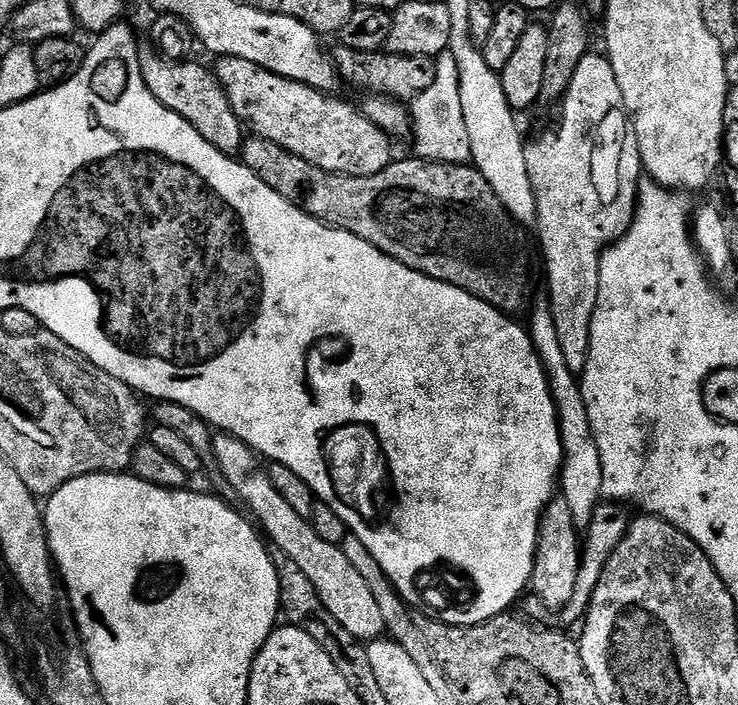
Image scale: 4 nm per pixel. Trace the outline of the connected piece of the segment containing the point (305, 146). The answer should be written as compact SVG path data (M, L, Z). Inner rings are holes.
M221 56L215 63L216 77L228 93L234 114L251 135L266 138L322 170L343 176L378 174L392 163L393 141L367 120L357 105L355 108L344 100L335 100L335 95L287 80L242 58Z

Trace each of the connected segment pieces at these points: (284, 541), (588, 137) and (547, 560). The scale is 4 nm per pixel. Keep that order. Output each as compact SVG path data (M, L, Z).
M220 434L213 439L211 459L216 460L220 467L219 475L230 482L235 499L244 500L251 519L270 541L271 547L282 550L282 554L291 558L298 565L298 570L310 578L314 590L318 590L318 598L322 598L322 606L326 606L326 610L330 610L330 614L334 614L334 618L338 618L338 622L342 622L342 626L346 626L354 638L362 642L381 639L386 629L382 622L382 610L374 594L370 594L370 586L366 586L358 570L350 566L343 547L318 538L310 521L302 518L302 514L298 514L298 510L294 510L294 506L290 506L290 502L286 502L278 490L274 490L268 469L255 450L242 443L237 436Z
M589 54L578 62L578 70L574 70L574 78L570 78L570 86L559 108L560 125L556 132L542 133L533 144L531 141L525 147L524 153L526 170L536 195L534 228L540 231L540 248L544 251L544 268L548 271L547 299L554 314L554 327L558 330L558 343L562 346L566 366L580 374L590 354L590 326L598 302L600 256L609 244L615 244L628 233L636 216L642 165L630 117L624 110L622 90L618 90L618 78L614 78L614 66L610 66L607 55Z
M553 498L540 516L540 529L536 543L536 557L530 592L535 599L544 605L549 613L559 613L574 598L574 582L577 581L582 555L582 532L574 526L570 506L563 498Z

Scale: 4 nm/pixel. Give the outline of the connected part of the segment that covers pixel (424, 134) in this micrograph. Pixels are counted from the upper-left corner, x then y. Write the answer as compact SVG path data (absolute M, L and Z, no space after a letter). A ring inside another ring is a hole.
M442 52L435 57L434 82L426 94L410 104L410 141L416 147L415 155L421 160L434 160L438 164L467 164L472 158L470 134L466 131L466 118L462 118L462 96L458 86L458 66L454 54Z

